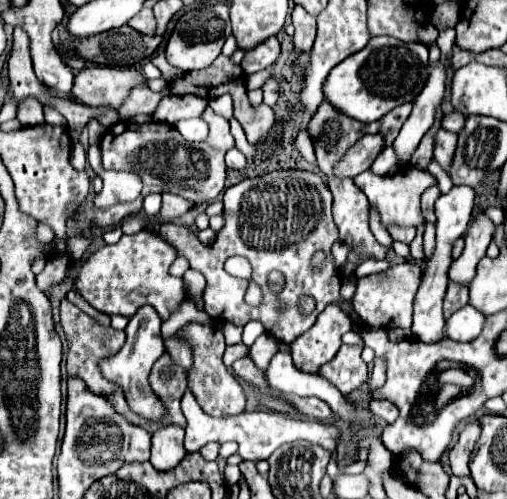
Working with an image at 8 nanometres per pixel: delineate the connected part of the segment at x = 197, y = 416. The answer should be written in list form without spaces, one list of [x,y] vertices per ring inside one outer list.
[[[190,387],[184,391],[182,411],[184,411],[184,417],[186,417],[184,449],[190,451],[190,453],[198,451],[208,441],[220,441],[220,443],[222,441],[236,441],[238,443],[237,452],[242,459],[257,462],[267,460],[280,445],[292,443],[292,441],[298,441],[298,439],[306,439],[310,443],[322,445],[324,449],[336,453],[336,437],[338,437],[336,427],[328,427],[328,425],[322,425],[318,421],[308,421],[308,419],[302,419],[302,417],[294,419],[290,415],[276,413],[276,411],[244,411],[244,413],[232,415],[232,417],[212,417],[208,413],[204,413],[204,409],[196,401]]]

